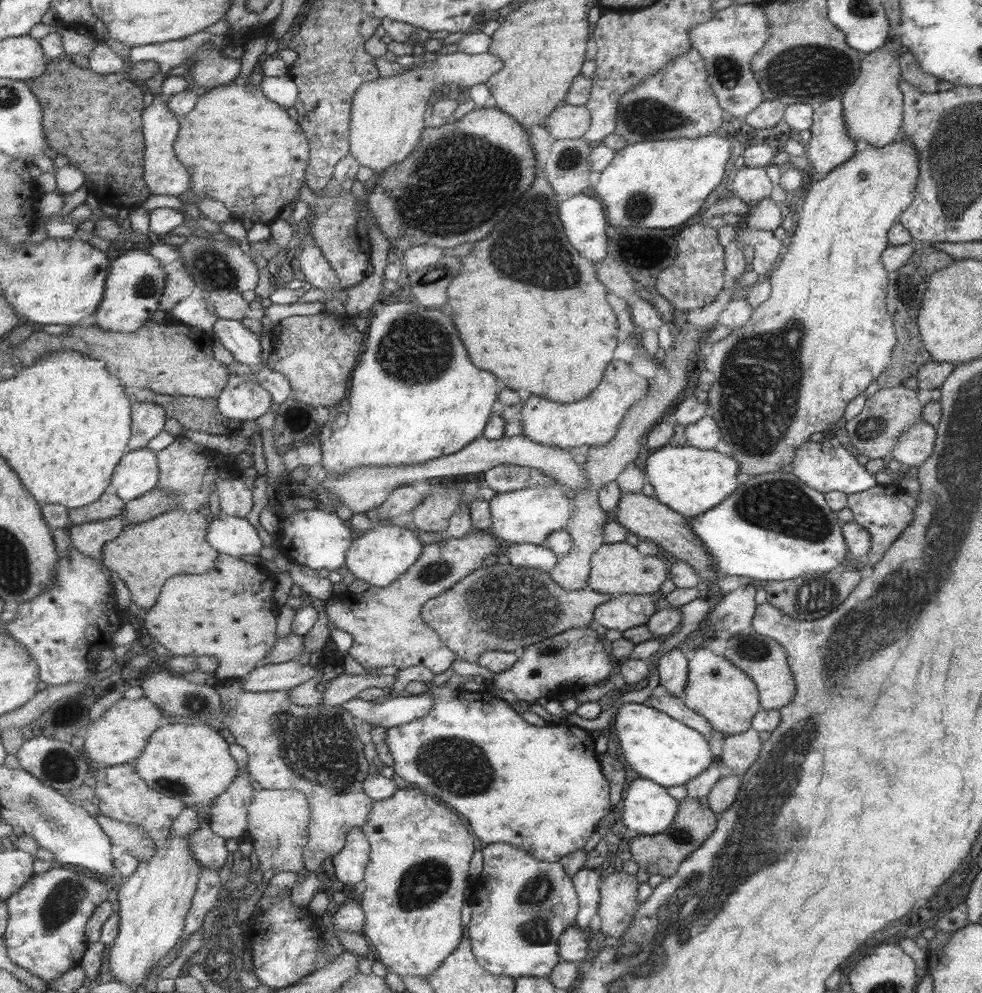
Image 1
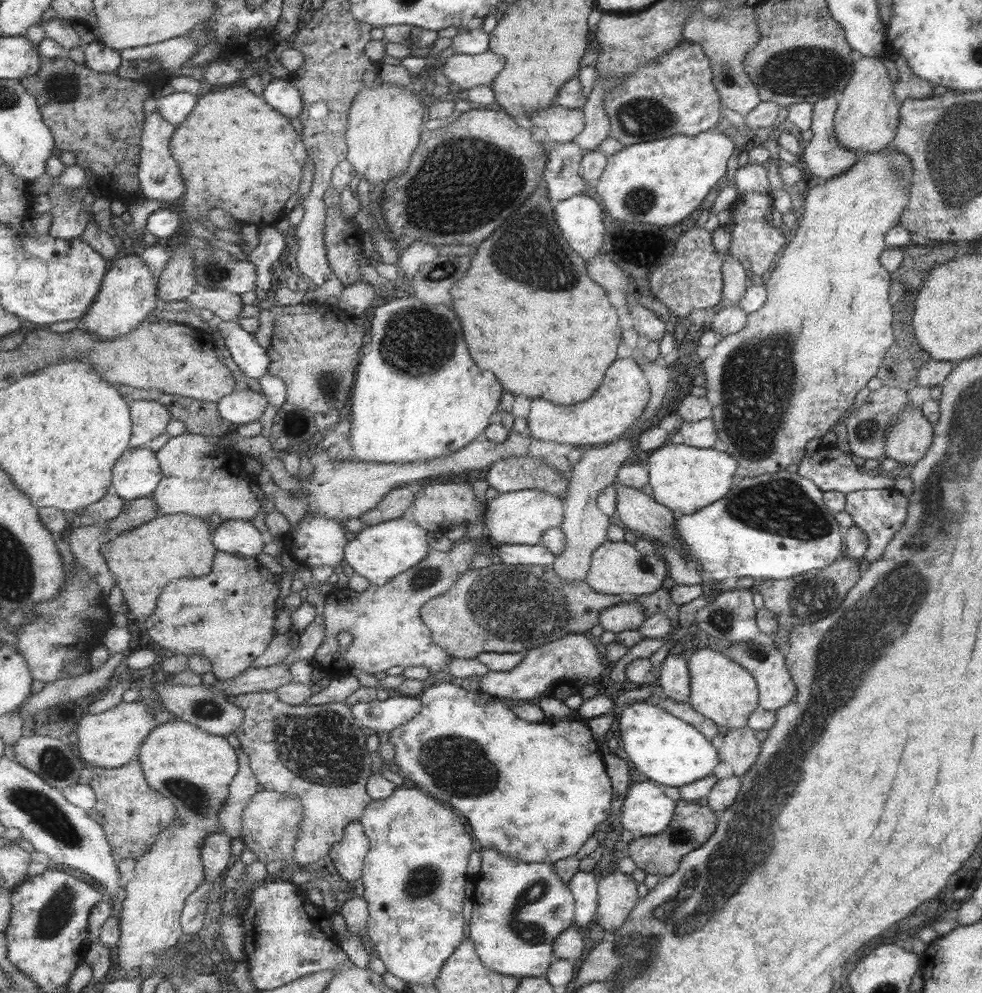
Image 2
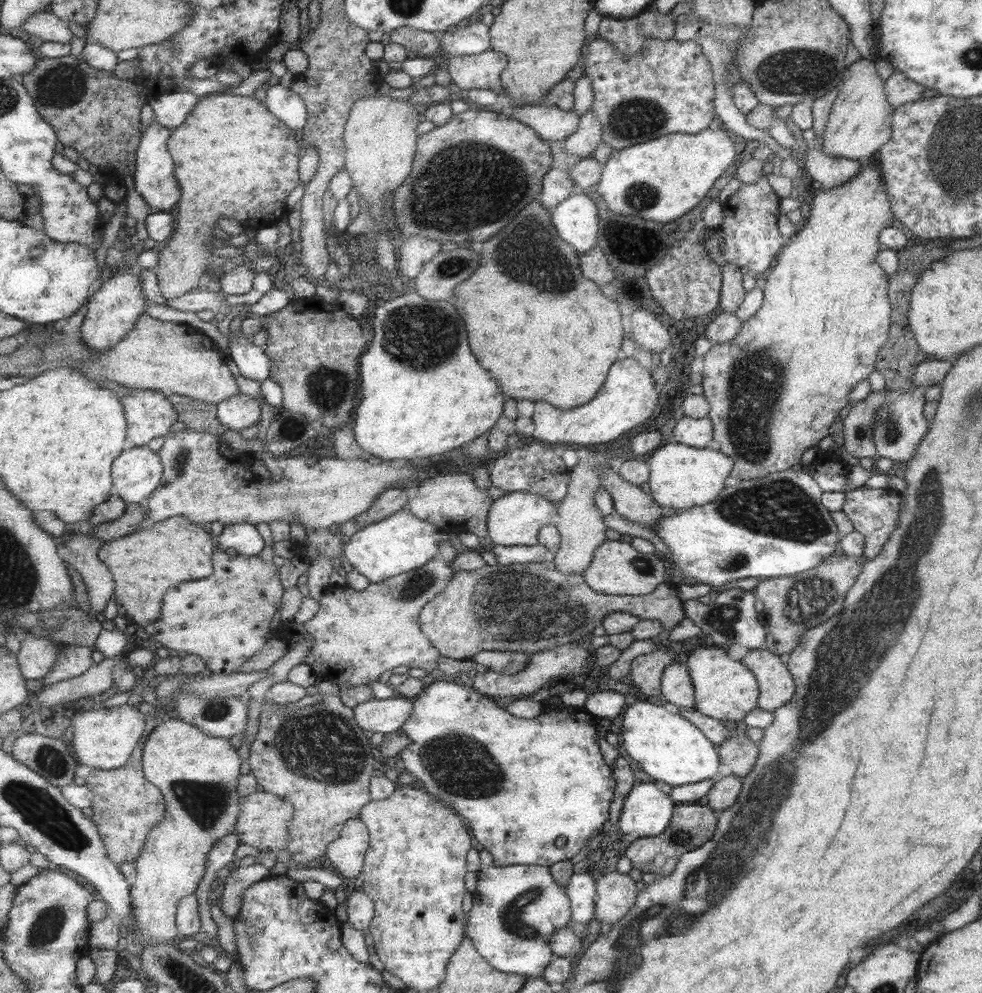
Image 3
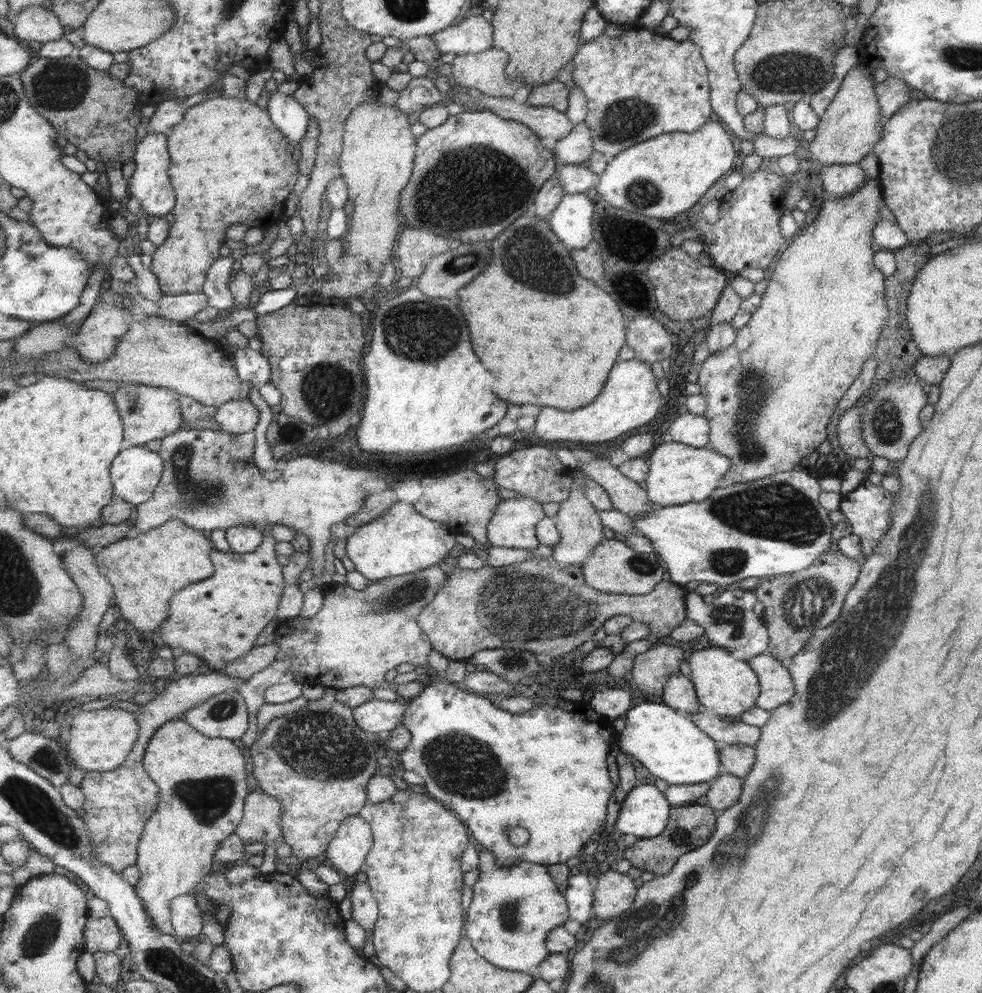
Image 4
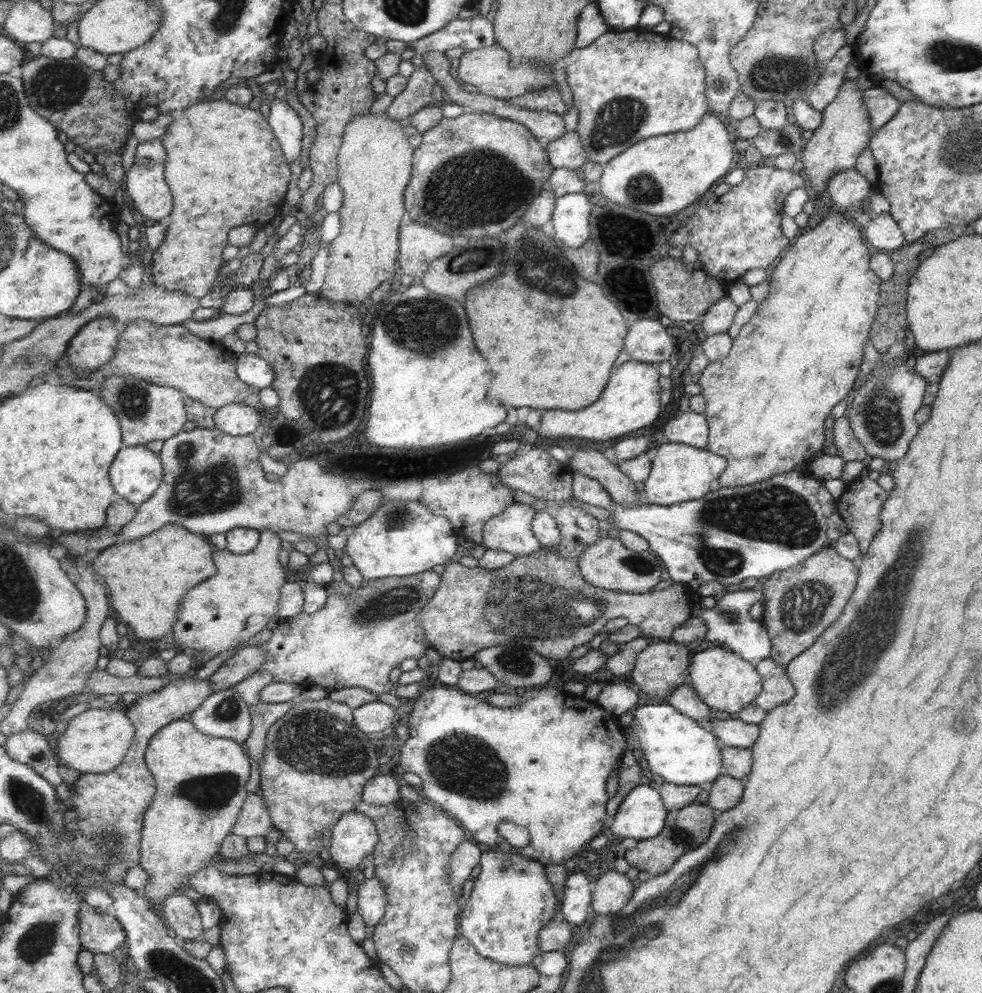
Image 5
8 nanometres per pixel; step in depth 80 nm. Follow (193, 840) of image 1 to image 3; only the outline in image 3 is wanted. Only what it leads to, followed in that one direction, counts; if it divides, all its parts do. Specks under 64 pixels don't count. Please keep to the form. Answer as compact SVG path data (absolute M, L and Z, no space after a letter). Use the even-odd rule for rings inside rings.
M237 833L228 834L226 837L220 838L210 850L209 857L207 857L207 872L205 878L202 880L202 885L196 893L200 906L207 906L203 902L203 898L211 897L211 884L217 878L219 870L229 868L231 862L235 860L235 850L241 844Z

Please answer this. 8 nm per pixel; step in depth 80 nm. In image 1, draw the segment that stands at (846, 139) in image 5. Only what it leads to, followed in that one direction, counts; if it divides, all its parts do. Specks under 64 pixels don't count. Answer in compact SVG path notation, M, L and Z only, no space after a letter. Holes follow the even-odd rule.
M889 35L881 48L865 53L859 60L860 73L855 82L845 90L841 100L846 131L858 145L865 142L867 145L880 147L889 145L899 137L902 128L903 97L897 87L897 82L902 78L898 60L904 53L901 41Z

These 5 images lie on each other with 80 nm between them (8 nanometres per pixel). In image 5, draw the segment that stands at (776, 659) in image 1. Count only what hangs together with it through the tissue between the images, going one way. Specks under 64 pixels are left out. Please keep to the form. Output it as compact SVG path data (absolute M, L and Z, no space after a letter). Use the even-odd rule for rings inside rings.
M770 657L762 658L755 663L762 675L762 691L752 704L766 712L789 701L797 692L790 682L785 668L773 662Z

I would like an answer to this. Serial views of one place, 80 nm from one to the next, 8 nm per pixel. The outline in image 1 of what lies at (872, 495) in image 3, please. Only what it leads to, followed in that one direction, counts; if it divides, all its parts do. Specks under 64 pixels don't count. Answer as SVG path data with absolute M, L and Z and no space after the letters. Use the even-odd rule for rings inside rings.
M877 485L860 493L847 495L846 507L851 510L853 521L870 531L870 551L866 555L871 567L881 560L891 544L913 520L916 501L897 485Z

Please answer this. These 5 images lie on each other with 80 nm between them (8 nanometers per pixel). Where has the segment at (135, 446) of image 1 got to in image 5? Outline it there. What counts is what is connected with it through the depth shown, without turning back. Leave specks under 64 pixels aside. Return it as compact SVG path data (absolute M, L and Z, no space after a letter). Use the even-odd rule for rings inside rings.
M111 375L99 394L111 406L119 420L124 438L124 447L143 446L157 440L167 441L182 433L188 422L185 395L173 387L159 386L131 375Z

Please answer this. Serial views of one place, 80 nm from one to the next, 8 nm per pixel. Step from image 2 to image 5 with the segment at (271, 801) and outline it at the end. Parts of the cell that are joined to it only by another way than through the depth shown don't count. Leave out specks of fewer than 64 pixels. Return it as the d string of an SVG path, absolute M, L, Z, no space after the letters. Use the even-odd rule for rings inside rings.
M260 792L251 793L246 798L246 804L235 823L233 833L244 838L253 836L269 836L271 830L275 830L267 801Z

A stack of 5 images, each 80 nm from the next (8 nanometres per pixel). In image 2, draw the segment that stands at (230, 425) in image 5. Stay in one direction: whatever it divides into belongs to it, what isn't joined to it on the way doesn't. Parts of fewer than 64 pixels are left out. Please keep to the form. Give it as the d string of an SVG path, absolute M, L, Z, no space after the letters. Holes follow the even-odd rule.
M248 388L234 390L218 402L218 410L231 424L243 426L250 422L259 421L265 414L270 399L263 393Z

